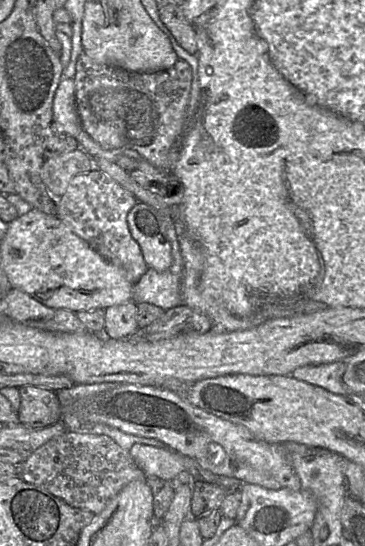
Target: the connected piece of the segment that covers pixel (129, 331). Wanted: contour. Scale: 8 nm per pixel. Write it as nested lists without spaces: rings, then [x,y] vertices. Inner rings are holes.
[[[132,301],[107,308],[105,311],[104,336],[127,339],[138,330],[137,304]]]

